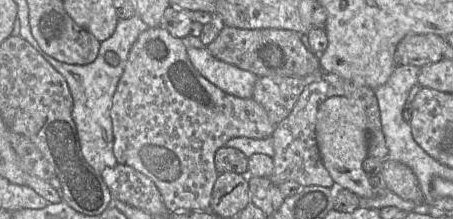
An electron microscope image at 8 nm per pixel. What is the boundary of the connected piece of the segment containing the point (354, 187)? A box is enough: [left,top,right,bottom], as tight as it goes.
[316,96,377,198]

